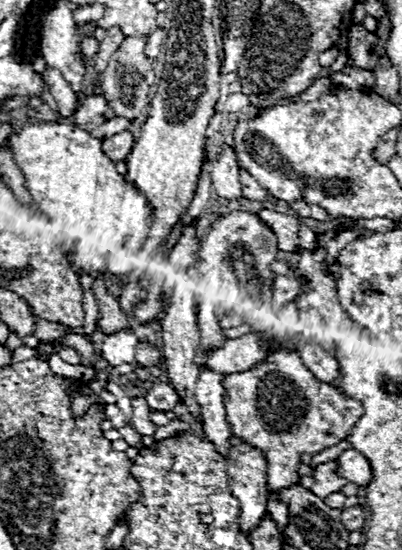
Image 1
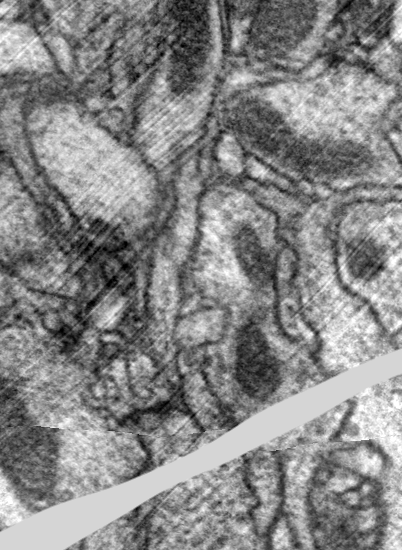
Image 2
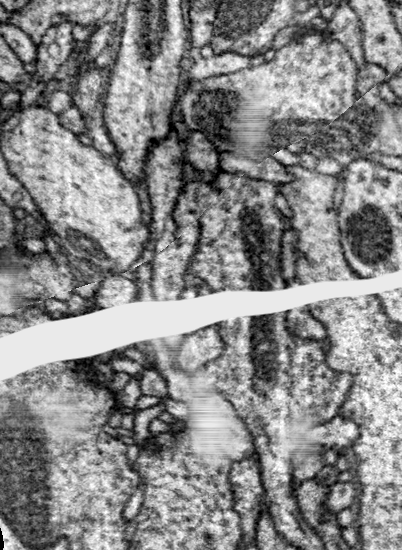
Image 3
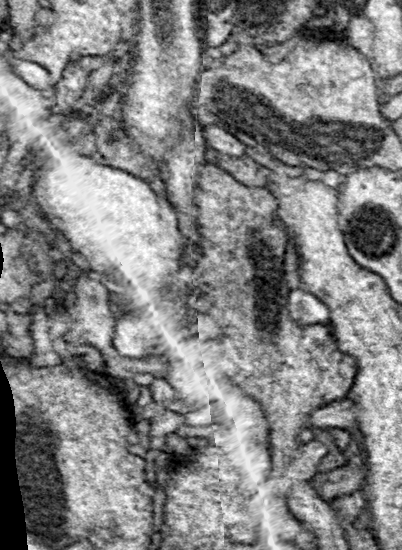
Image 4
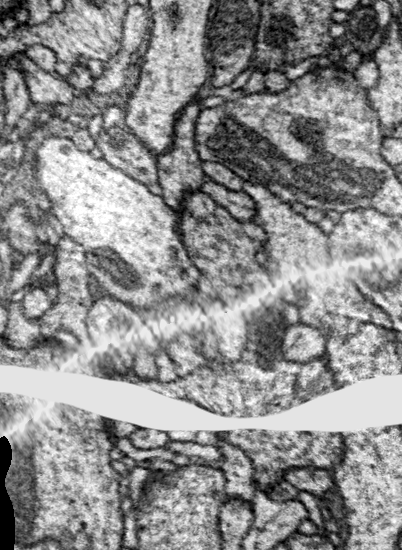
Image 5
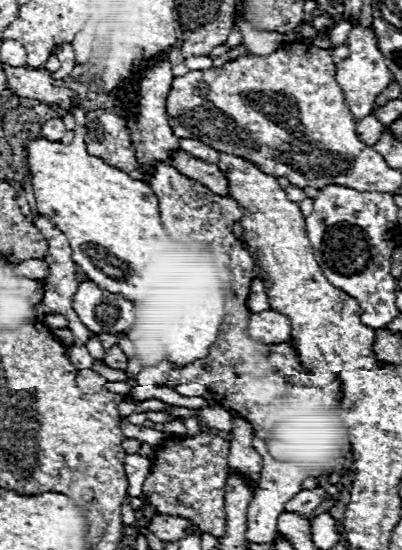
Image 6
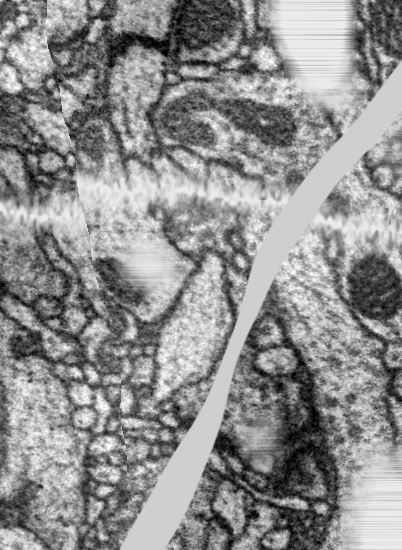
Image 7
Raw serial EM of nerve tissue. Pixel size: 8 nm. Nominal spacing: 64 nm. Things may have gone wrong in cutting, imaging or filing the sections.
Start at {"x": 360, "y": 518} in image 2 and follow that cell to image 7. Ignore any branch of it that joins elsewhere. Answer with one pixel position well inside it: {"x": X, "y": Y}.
{"x": 280, "y": 540}

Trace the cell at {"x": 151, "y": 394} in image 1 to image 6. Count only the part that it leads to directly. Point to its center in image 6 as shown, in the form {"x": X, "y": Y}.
{"x": 114, "y": 357}

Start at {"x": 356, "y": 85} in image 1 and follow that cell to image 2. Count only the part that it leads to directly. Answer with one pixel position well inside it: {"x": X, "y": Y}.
{"x": 350, "y": 53}

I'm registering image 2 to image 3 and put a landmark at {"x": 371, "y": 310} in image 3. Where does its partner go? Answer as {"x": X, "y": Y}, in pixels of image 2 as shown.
{"x": 363, "y": 316}

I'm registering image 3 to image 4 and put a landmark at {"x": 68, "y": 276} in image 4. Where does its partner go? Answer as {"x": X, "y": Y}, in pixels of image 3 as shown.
{"x": 32, "y": 236}

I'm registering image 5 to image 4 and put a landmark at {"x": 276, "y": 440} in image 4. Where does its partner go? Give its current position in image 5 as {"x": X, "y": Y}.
{"x": 260, "y": 493}

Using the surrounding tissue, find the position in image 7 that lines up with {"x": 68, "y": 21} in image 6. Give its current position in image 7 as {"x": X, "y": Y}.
{"x": 64, "y": 22}

